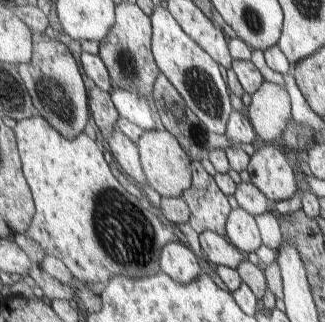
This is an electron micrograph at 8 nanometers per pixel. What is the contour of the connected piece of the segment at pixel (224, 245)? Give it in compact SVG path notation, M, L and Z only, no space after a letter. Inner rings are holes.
M215 231L202 232L199 234L199 241L203 253L213 267L225 265L237 269L247 259L246 254L241 252L228 237L222 237Z

